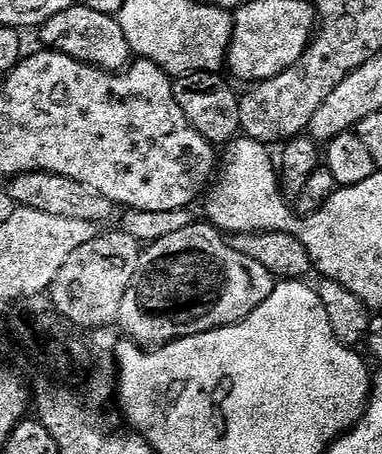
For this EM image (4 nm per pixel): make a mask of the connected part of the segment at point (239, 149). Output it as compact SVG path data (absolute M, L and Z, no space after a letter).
M238 136L224 147L219 160L219 169L208 189L204 216L218 231L230 235L275 232L291 233L294 209L289 205L280 188L276 161L271 158L268 145L246 136Z

